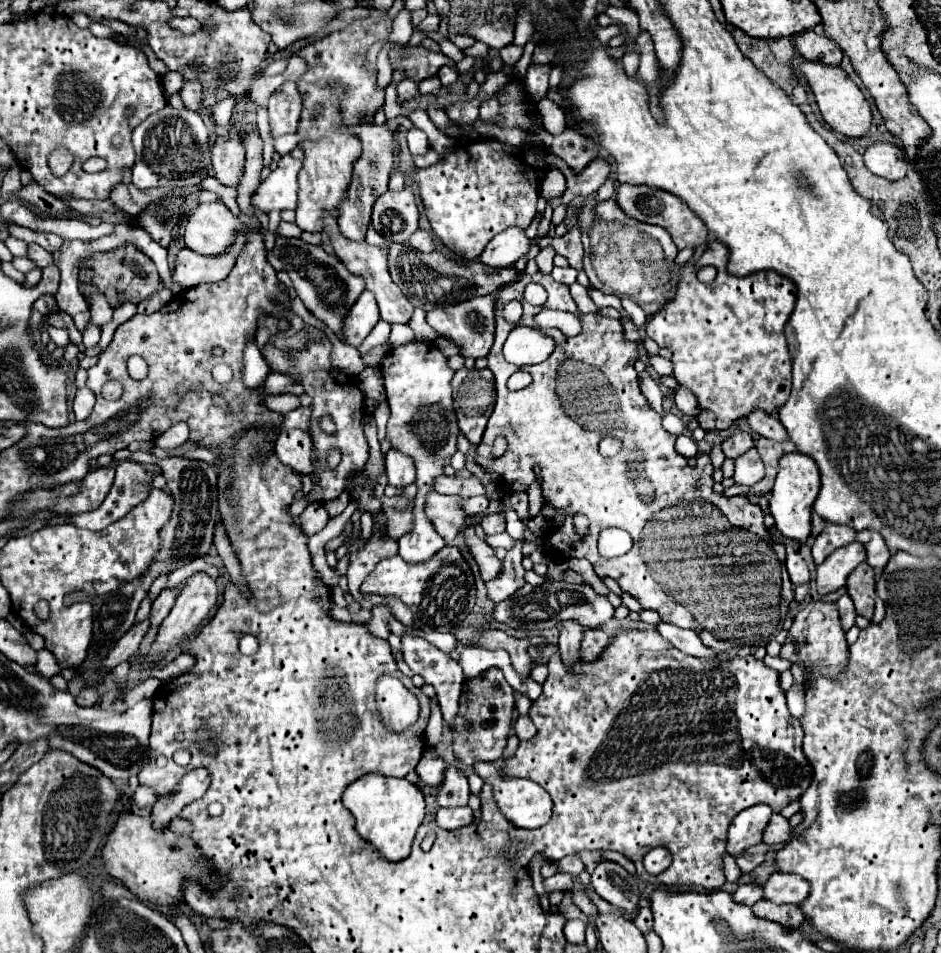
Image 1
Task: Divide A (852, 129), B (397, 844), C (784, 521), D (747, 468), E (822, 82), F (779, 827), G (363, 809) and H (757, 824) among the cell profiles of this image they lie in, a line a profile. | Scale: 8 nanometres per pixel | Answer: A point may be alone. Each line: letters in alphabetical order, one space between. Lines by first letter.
A E
B G
C
D
F
H

